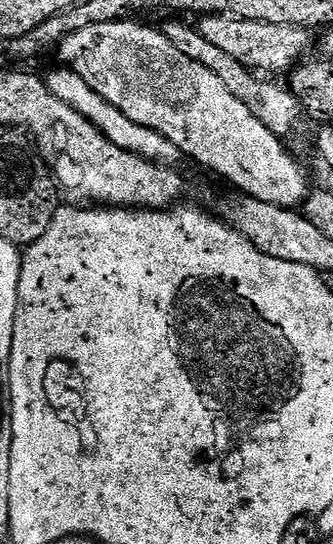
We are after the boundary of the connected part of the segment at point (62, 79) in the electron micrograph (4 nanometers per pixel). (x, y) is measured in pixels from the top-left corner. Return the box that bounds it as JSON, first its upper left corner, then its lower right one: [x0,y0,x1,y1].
[45,66,182,166]

